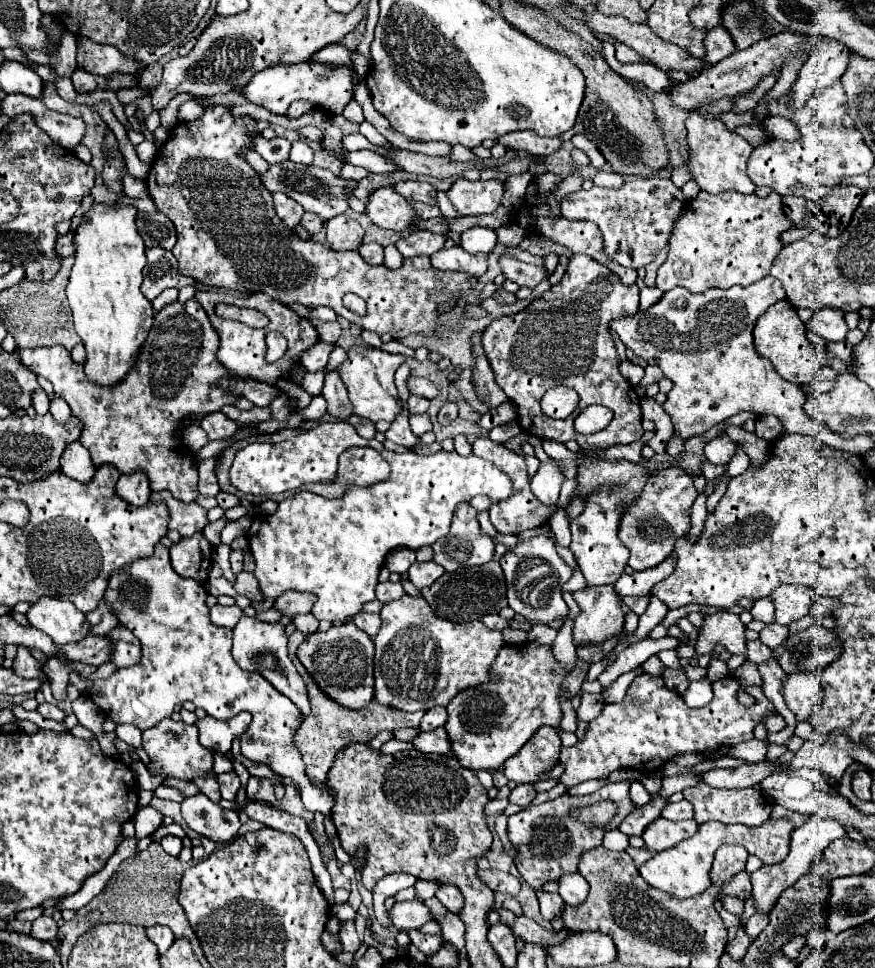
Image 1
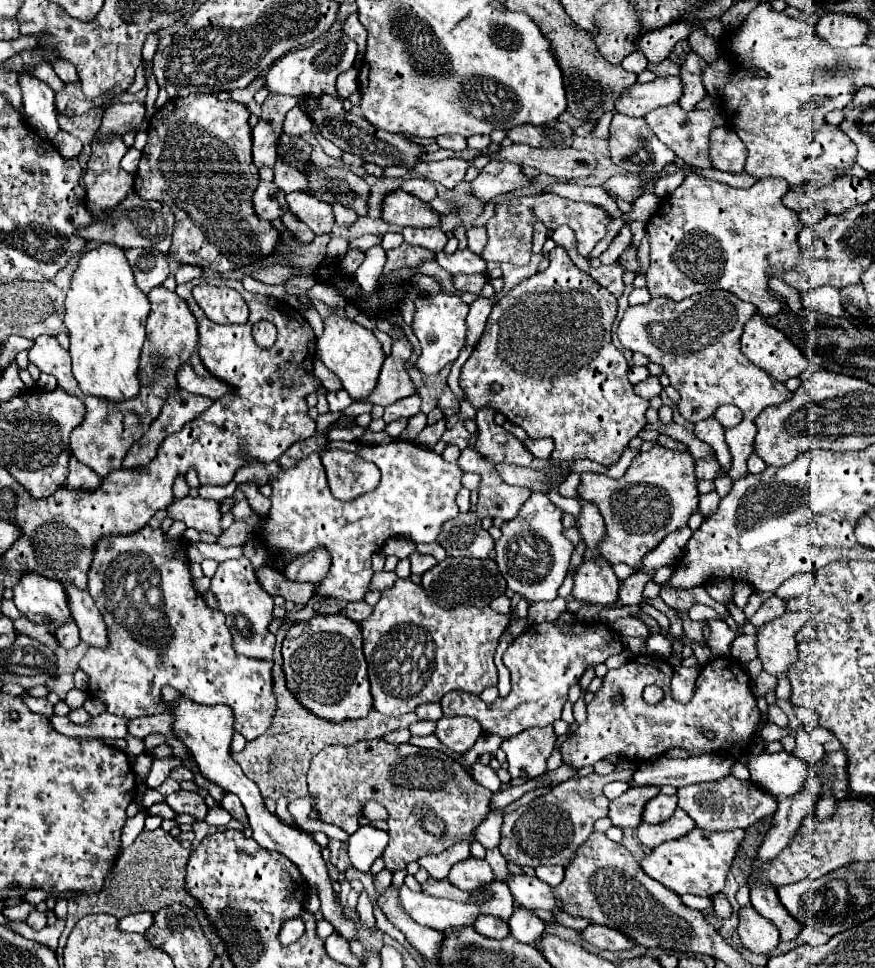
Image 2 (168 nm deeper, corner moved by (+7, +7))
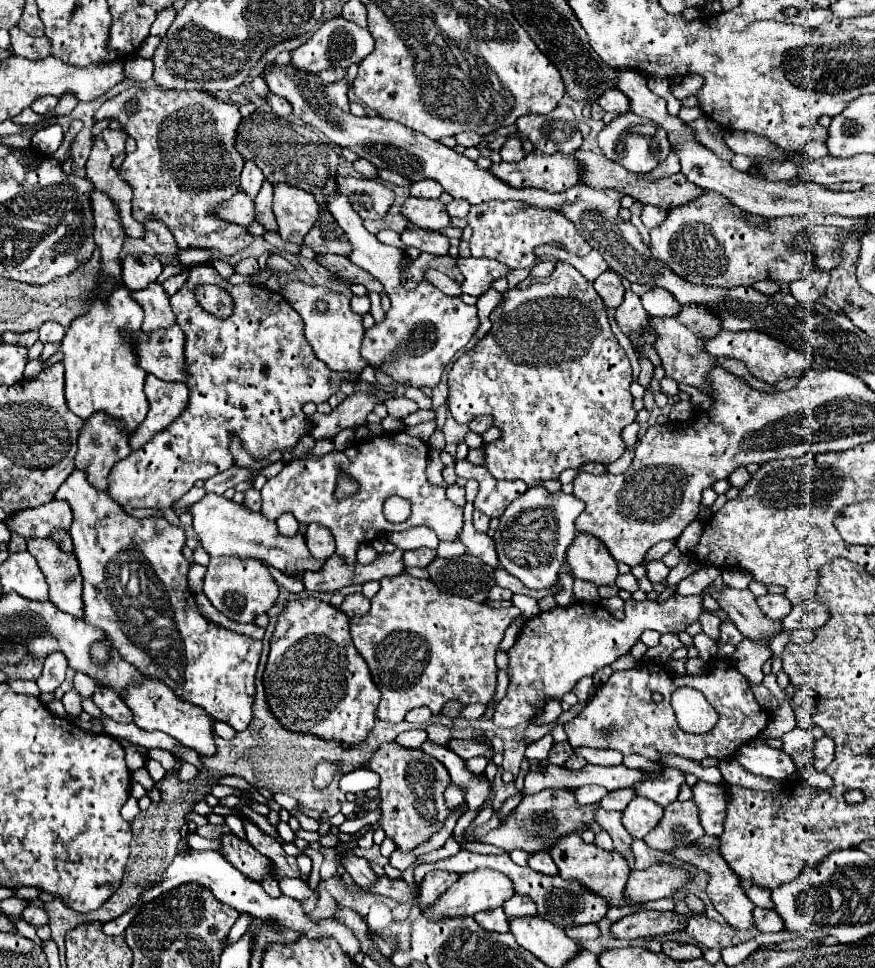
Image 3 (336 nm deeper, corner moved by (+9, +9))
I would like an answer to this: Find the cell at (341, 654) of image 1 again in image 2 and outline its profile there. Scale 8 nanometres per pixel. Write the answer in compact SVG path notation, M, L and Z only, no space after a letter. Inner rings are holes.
M313 615L307 621L291 625L283 639L283 673L287 689L321 719L341 723L347 719L363 719L373 709L369 693L367 663L361 649L361 627L345 617L337 615Z

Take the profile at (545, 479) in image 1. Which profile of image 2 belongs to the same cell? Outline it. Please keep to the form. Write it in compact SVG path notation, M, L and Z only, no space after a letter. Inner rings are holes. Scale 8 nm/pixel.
M533 493L519 509L519 515L501 525L503 535L495 543L495 563L507 587L531 601L553 601L565 579L575 545L563 535L563 515L565 513L553 505L545 493Z

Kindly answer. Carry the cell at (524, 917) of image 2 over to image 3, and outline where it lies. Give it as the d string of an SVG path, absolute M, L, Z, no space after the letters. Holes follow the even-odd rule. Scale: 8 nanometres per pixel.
M513 895L511 899L507 899L503 903L503 911L509 921L513 921L517 917L535 917L537 915L535 903L529 901L529 897L521 897L521 895Z

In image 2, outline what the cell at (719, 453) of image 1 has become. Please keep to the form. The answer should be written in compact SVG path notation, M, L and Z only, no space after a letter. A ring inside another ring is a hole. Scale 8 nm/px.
M709 457L709 459L701 459L697 461L697 479L715 479L715 473L719 469L719 461L715 457Z

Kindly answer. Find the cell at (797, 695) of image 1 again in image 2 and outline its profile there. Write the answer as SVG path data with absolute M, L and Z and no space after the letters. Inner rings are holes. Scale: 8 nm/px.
M787 611L783 617L757 627L757 653L763 669L771 675L787 673L789 665L797 661L795 633L810 619L808 612Z

